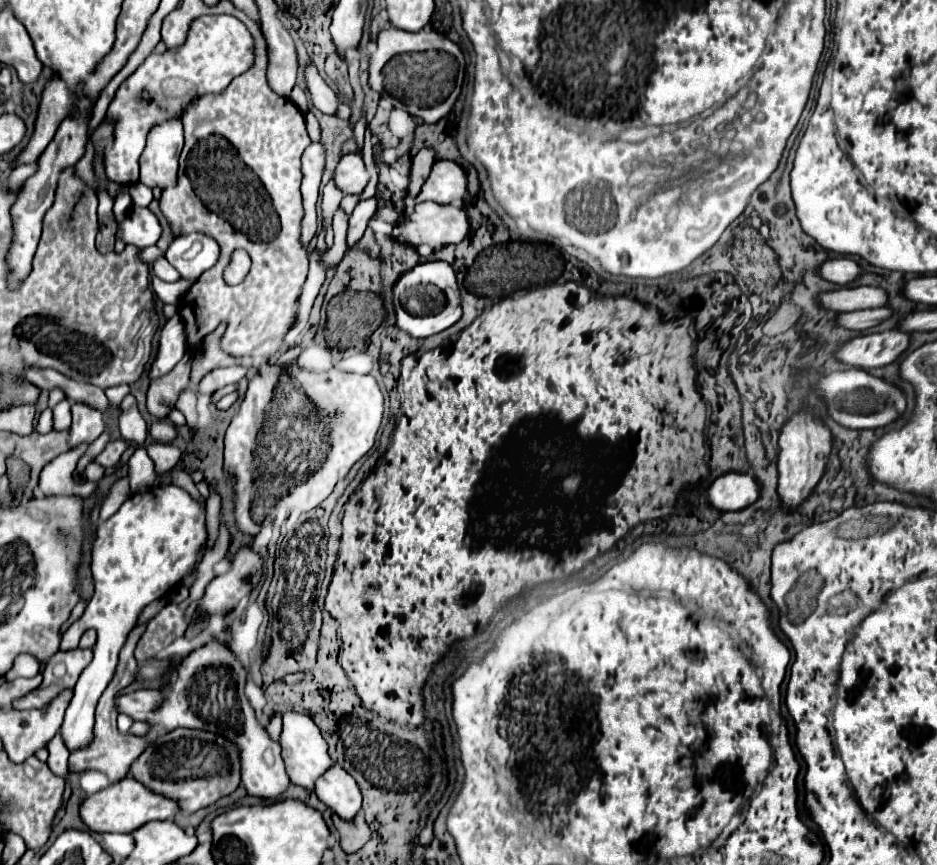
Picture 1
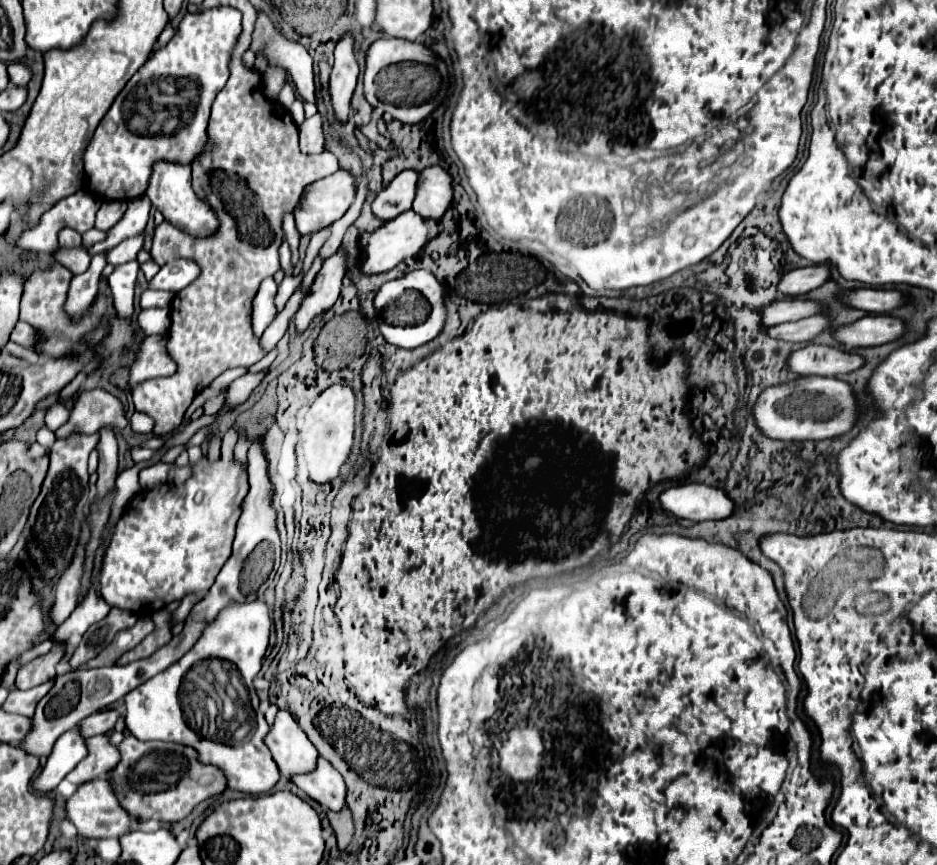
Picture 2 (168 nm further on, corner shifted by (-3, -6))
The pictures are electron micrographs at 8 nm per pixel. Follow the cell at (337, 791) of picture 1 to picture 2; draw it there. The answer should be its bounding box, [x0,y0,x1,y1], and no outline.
[291,758,347,812]

